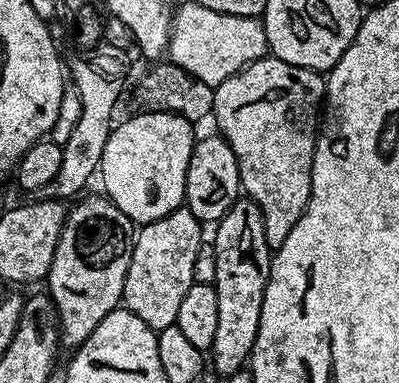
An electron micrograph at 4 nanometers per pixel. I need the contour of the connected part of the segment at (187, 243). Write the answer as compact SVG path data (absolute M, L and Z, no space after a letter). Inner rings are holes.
M181 206L137 231L122 304L138 314L146 326L159 330L176 323L178 306L182 306L182 298L186 298L186 290L194 282L194 258L198 258L202 243L200 228L202 221L194 218L188 207Z

